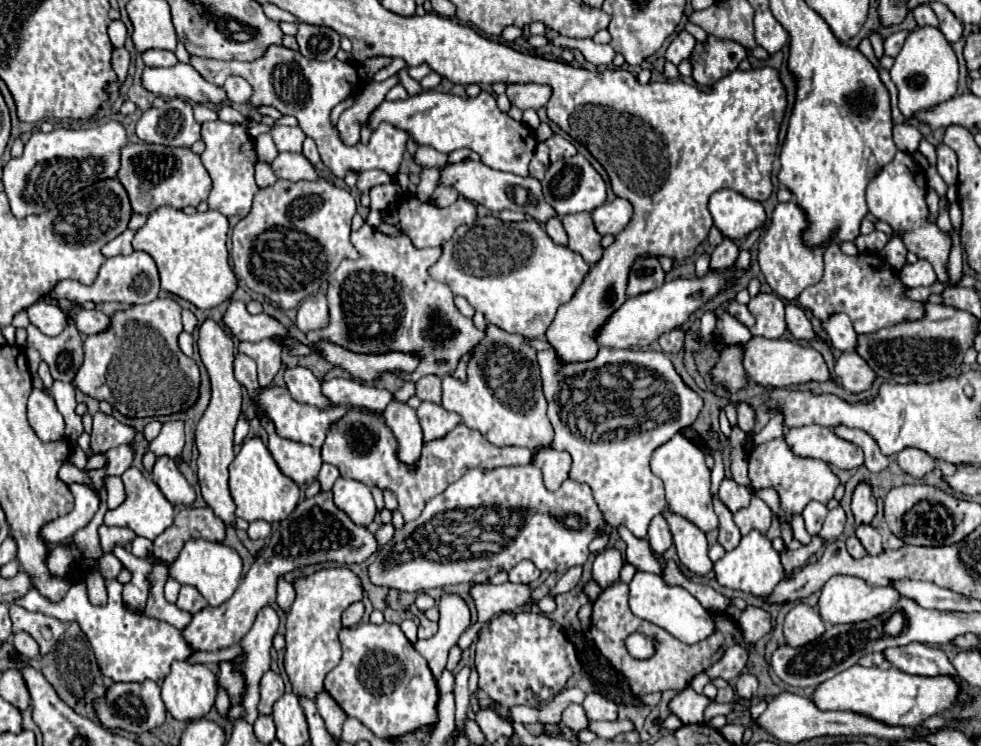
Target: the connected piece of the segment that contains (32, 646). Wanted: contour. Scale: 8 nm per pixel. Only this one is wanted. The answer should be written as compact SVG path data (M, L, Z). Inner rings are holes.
M16 632L14 634L14 648L28 658L34 658L40 654L40 646L36 644L36 640L32 640L32 636L28 636L28 632Z

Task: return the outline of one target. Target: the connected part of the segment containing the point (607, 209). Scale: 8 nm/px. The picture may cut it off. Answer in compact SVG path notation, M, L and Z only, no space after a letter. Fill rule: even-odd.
M616 198L612 202L604 202L602 206L598 206L594 212L592 212L592 218L594 218L594 224L596 224L596 230L606 236L606 234L618 234L626 228L626 224L630 222L632 218L632 204L624 198Z

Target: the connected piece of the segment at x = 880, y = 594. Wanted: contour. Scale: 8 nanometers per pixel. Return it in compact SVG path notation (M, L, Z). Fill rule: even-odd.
M832 576L822 588L822 594L818 600L818 612L820 612L820 618L830 624L856 624L862 620L872 620L876 616L882 616L898 600L900 600L900 592L896 592L892 586L872 588L864 580L854 576Z

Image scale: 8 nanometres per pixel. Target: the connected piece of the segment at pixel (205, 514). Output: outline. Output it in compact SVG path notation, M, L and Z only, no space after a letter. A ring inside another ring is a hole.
M184 508L176 512L174 524L154 540L154 556L170 564L190 538L206 538L220 542L224 538L224 524L210 508Z

